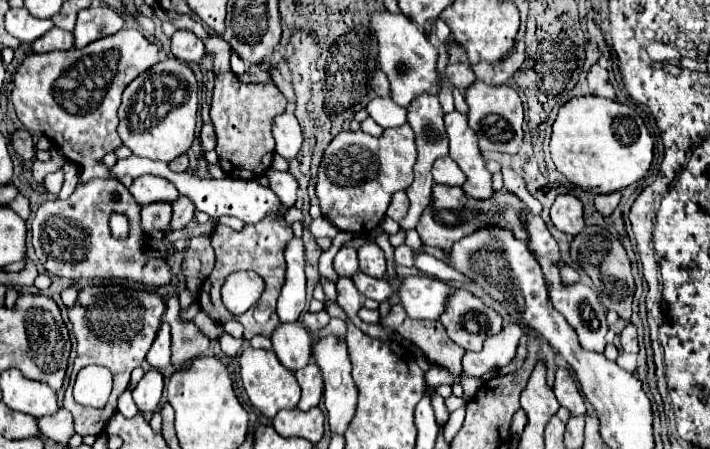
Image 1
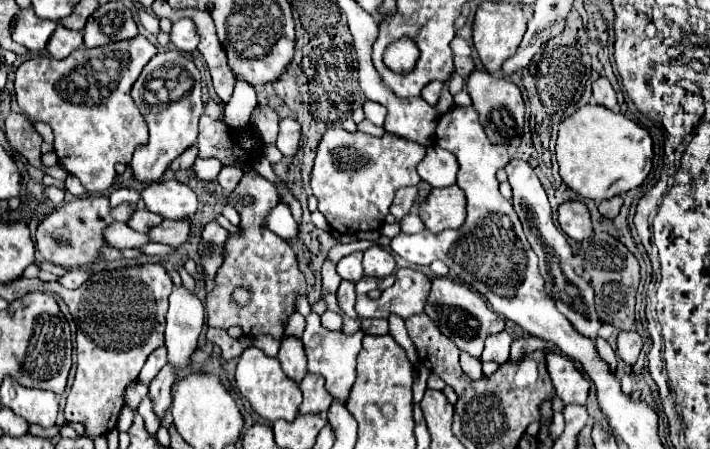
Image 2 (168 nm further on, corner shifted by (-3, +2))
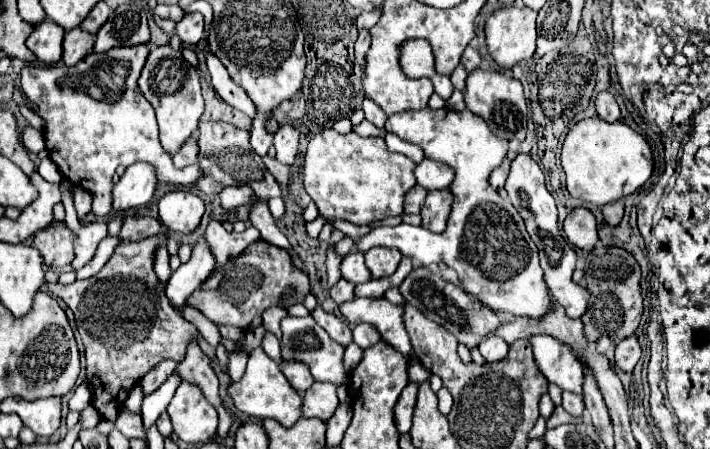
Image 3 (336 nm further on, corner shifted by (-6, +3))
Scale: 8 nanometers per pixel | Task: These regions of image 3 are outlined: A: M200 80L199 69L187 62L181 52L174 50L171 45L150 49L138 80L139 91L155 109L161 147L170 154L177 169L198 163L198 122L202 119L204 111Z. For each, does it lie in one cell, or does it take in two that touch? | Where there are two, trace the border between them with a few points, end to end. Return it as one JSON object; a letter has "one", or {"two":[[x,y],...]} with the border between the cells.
{"A":{"two":[[196,134],[192,134],[172,157]]}}

